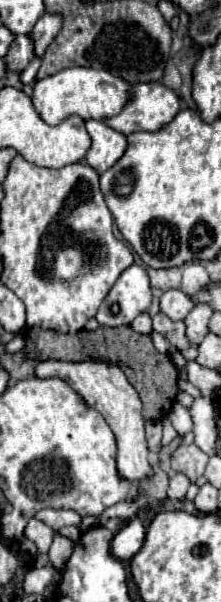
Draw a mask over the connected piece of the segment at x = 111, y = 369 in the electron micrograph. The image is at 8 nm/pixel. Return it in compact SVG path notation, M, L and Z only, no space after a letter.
M38 362L36 364L36 376L38 378L60 378L62 382L70 384L88 406L98 410L108 426L112 428L118 444L118 456L116 456L116 468L118 476L130 482L142 482L152 476L152 466L148 462L148 446L144 438L144 418L142 418L142 404L138 392L130 386L124 372L116 364L106 362Z

